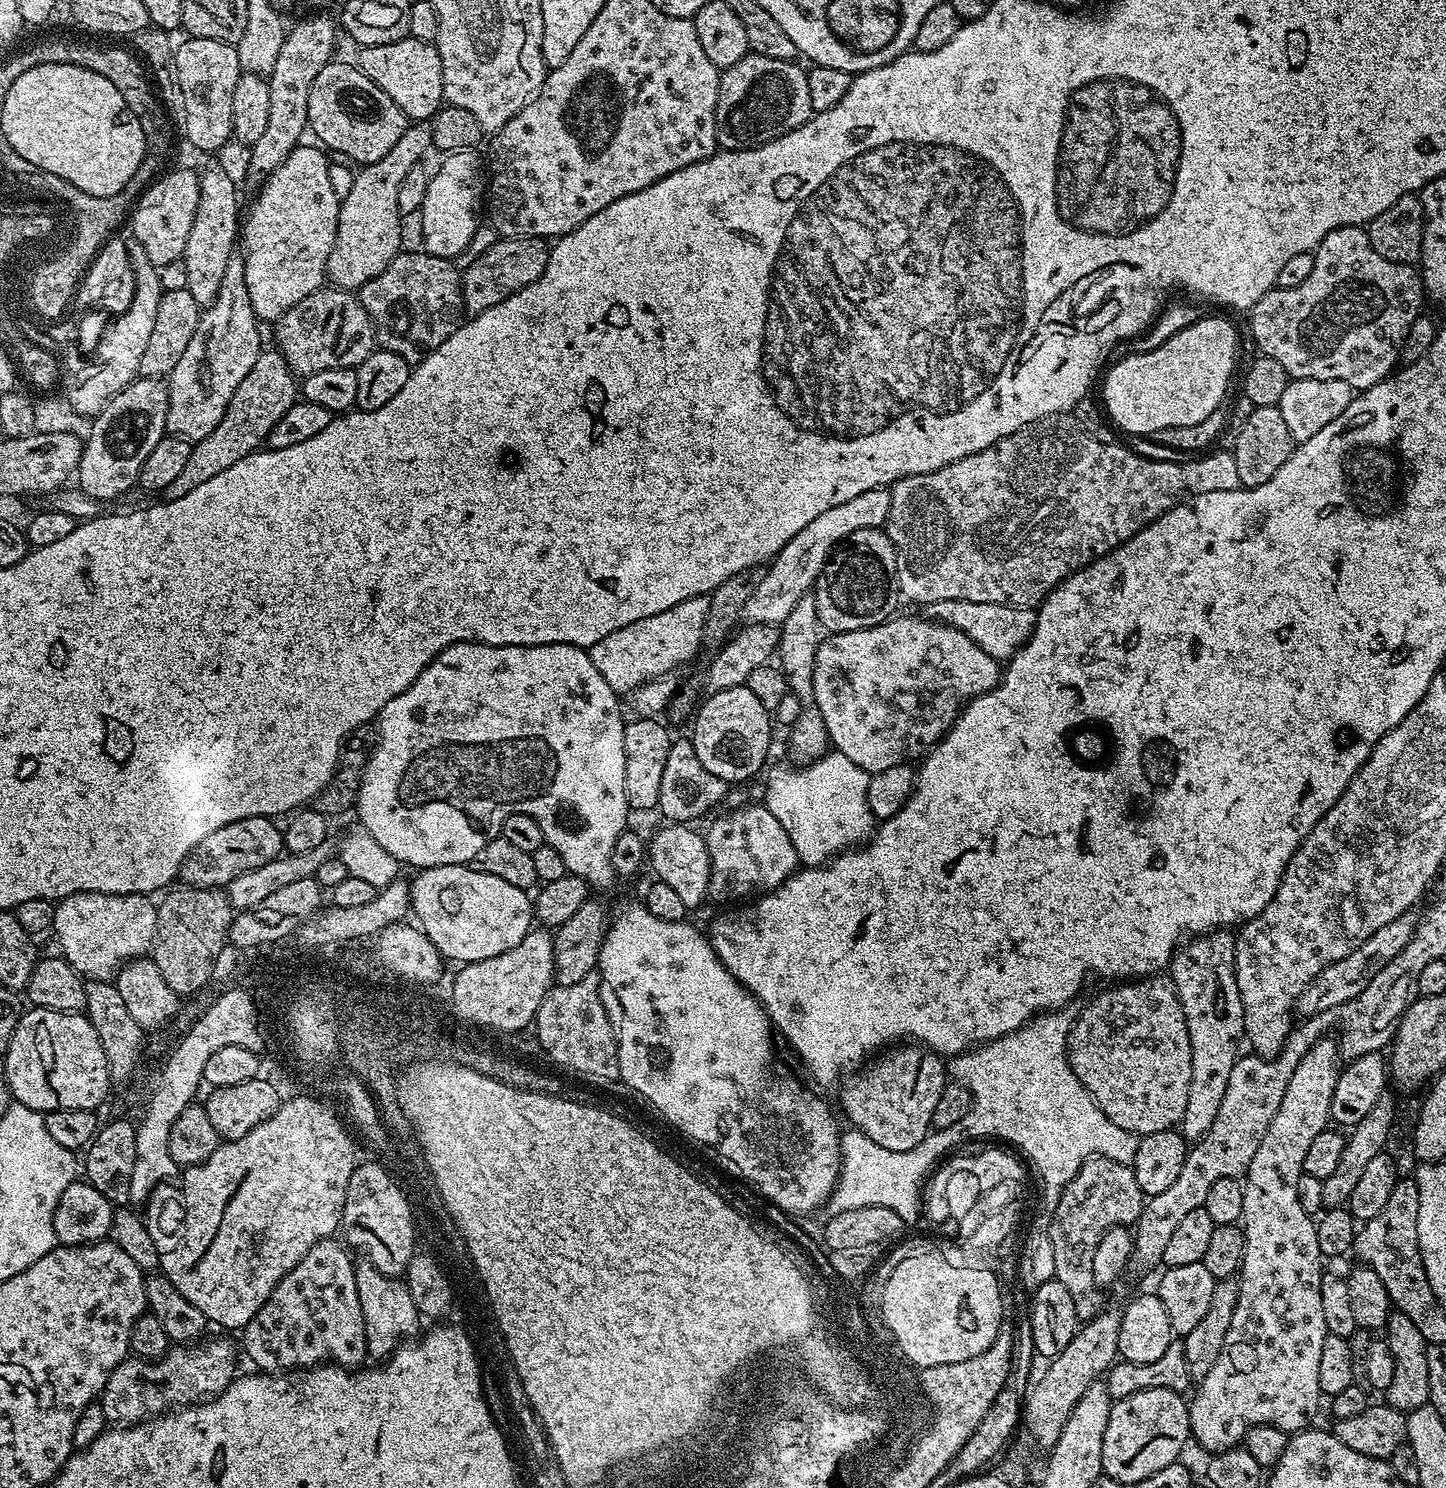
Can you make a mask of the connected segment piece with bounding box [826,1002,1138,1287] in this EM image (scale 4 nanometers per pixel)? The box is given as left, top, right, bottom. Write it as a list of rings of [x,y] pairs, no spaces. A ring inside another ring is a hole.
[[[1073,1002],[1054,1012],[1037,1014],[1018,1030],[1008,1032],[1002,1038],[990,1040],[986,1044],[951,1057],[951,1079],[969,1088],[972,1092],[972,1105],[960,1120],[958,1127],[937,1128],[929,1132],[925,1140],[918,1142],[918,1146],[914,1146],[914,1150],[901,1152],[882,1150],[882,1146],[870,1142],[866,1134],[855,1130],[845,1131],[840,1138],[840,1177],[837,1178],[834,1190],[828,1199],[827,1215],[842,1214],[842,1210],[858,1210],[858,1206],[886,1206],[886,1210],[894,1210],[894,1214],[902,1218],[905,1226],[912,1226],[912,1223],[922,1216],[922,1193],[925,1191],[930,1173],[937,1167],[936,1159],[939,1156],[944,1158],[949,1155],[948,1148],[955,1146],[960,1131],[969,1132],[972,1136],[997,1136],[998,1139],[1005,1140],[1005,1142],[1000,1141],[1005,1145],[1013,1149],[1021,1148],[1028,1155],[1029,1162],[1036,1167],[1036,1172],[1044,1183],[1044,1193],[1034,1204],[1037,1217],[1031,1219],[1034,1232],[1030,1236],[1028,1252],[1026,1252],[1026,1280],[1028,1284],[1038,1287],[1042,1282],[1053,1279],[1055,1277],[1054,1250],[1050,1243],[1049,1226],[1062,1190],[1090,1156],[1105,1156],[1114,1162],[1131,1165],[1138,1143],[1135,1132],[1127,1132],[1122,1130],[1122,1126],[1114,1126],[1114,1122],[1110,1122],[1110,1118],[1102,1114],[1099,1106],[1092,1101],[1092,1095],[1084,1089],[1082,1082],[1078,1082],[1074,1070],[1068,1065],[1065,1049],[1060,1047],[1052,1052],[1052,1024],[1070,1026],[1075,1022],[1080,1009],[1081,1005]]]

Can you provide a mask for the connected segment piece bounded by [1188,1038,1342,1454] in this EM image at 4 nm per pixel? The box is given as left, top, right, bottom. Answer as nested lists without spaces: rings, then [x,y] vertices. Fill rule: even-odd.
[[[1322,1038],[1298,1062],[1298,1070],[1290,1074],[1290,1086],[1286,1086],[1286,1094],[1282,1094],[1282,1106],[1278,1106],[1278,1114],[1266,1126],[1266,1134],[1262,1134],[1262,1142],[1258,1150],[1254,1150],[1254,1158],[1250,1158],[1250,1166],[1243,1177],[1244,1197],[1242,1198],[1242,1227],[1244,1229],[1244,1257],[1240,1263],[1238,1273],[1238,1302],[1234,1306],[1234,1318],[1230,1318],[1230,1330],[1226,1330],[1226,1342],[1222,1342],[1222,1354],[1218,1354],[1218,1362],[1214,1362],[1210,1374],[1199,1381],[1196,1397],[1191,1397],[1188,1405],[1188,1417],[1190,1418],[1191,1439],[1196,1440],[1208,1451],[1208,1454],[1224,1452],[1227,1448],[1237,1447],[1243,1441],[1244,1435],[1254,1426],[1269,1424],[1289,1434],[1303,1432],[1309,1427],[1308,1424],[1316,1416],[1320,1408],[1322,1393],[1318,1386],[1318,1366],[1322,1362],[1322,1342],[1328,1337],[1326,1317],[1322,1314],[1322,1278],[1326,1271],[1325,1261],[1318,1250],[1318,1234],[1316,1233],[1316,1220],[1302,1210],[1302,1202],[1298,1202],[1298,1178],[1304,1175],[1304,1163],[1306,1162],[1306,1150],[1314,1143],[1314,1138],[1322,1134],[1330,1124],[1330,1098],[1334,1098],[1334,1086],[1340,1077],[1342,1057],[1335,1039]]]

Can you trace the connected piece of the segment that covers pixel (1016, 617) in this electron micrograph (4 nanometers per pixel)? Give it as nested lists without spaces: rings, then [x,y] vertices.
[[[943,600],[923,605],[922,612],[927,619],[935,620],[938,624],[945,624],[966,634],[966,638],[970,638],[979,648],[986,650],[986,654],[1001,662],[1007,661],[1023,644],[1028,643],[1036,625],[1036,612],[1033,609],[994,602]]]

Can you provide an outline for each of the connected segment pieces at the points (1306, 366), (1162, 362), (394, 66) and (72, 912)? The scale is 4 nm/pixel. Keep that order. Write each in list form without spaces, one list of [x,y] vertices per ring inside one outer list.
[[[1349,226],[1330,230],[1330,234],[1326,234],[1326,238],[1322,238],[1322,242],[1317,246],[1314,253],[1314,270],[1310,270],[1306,282],[1301,282],[1299,286],[1290,286],[1289,288],[1274,287],[1262,298],[1258,298],[1258,302],[1250,310],[1252,336],[1256,339],[1257,346],[1260,347],[1259,351],[1263,355],[1278,361],[1282,365],[1282,370],[1286,370],[1286,374],[1293,380],[1334,378],[1338,382],[1346,382],[1354,390],[1363,390],[1374,386],[1379,380],[1385,379],[1397,367],[1400,351],[1403,343],[1406,342],[1411,323],[1422,312],[1425,307],[1423,304],[1426,304],[1426,293],[1419,271],[1411,264],[1399,264],[1398,262],[1390,262],[1390,258],[1382,258],[1382,254],[1378,254],[1378,250],[1374,250],[1374,246],[1370,246],[1370,238],[1363,227]]]
[[[1207,316],[1157,348],[1136,352],[1109,370],[1103,407],[1117,429],[1148,438],[1166,426],[1194,426],[1225,403],[1224,395],[1236,368],[1236,328],[1220,316]]]
[[[405,38],[398,42],[375,44],[359,49],[360,71],[374,82],[402,110],[402,114],[412,122],[428,122],[440,111],[445,103],[444,83],[442,82],[442,58],[438,58],[435,43],[427,44],[421,40]]]
[[[79,892],[67,896],[56,904],[56,913],[51,931],[56,932],[56,944],[59,955],[85,981],[111,981],[123,964],[139,960],[151,953],[155,942],[155,920],[157,905],[150,902],[148,896],[123,896],[122,894],[98,894],[97,892]]]

